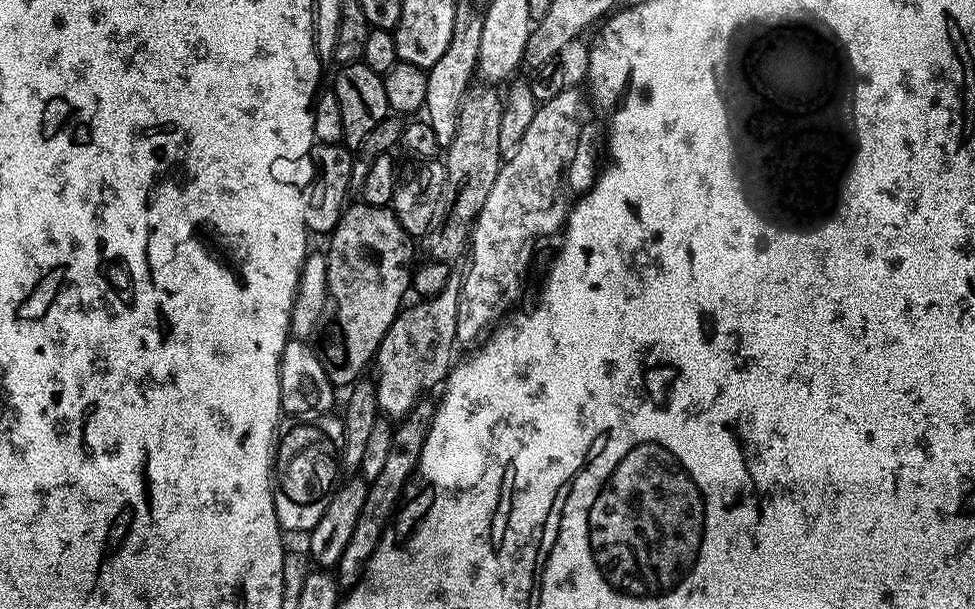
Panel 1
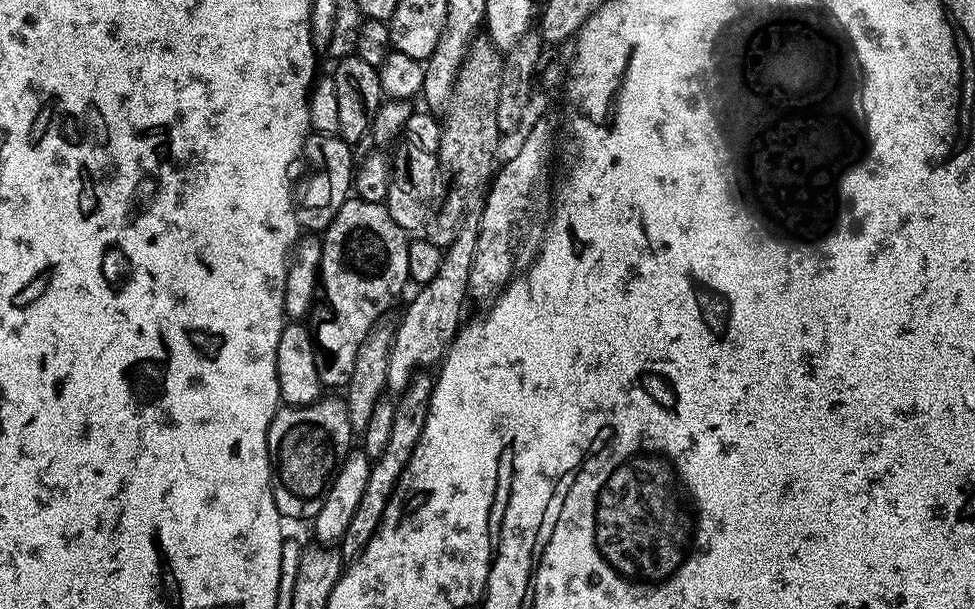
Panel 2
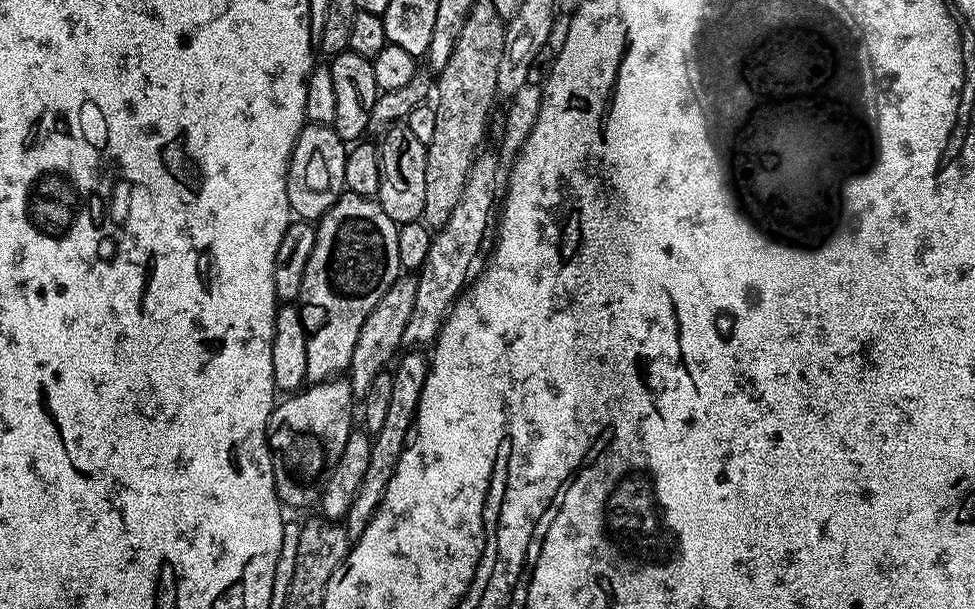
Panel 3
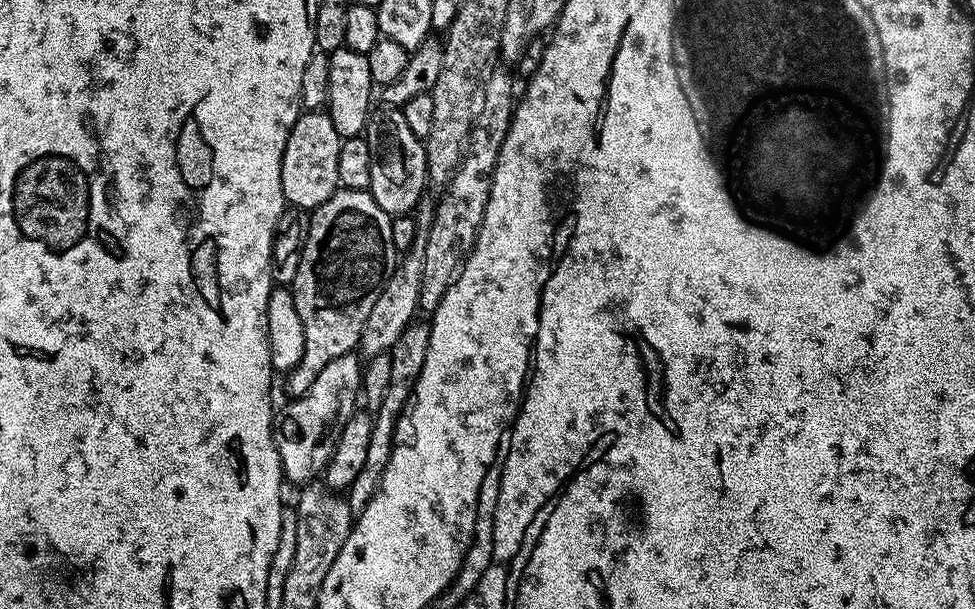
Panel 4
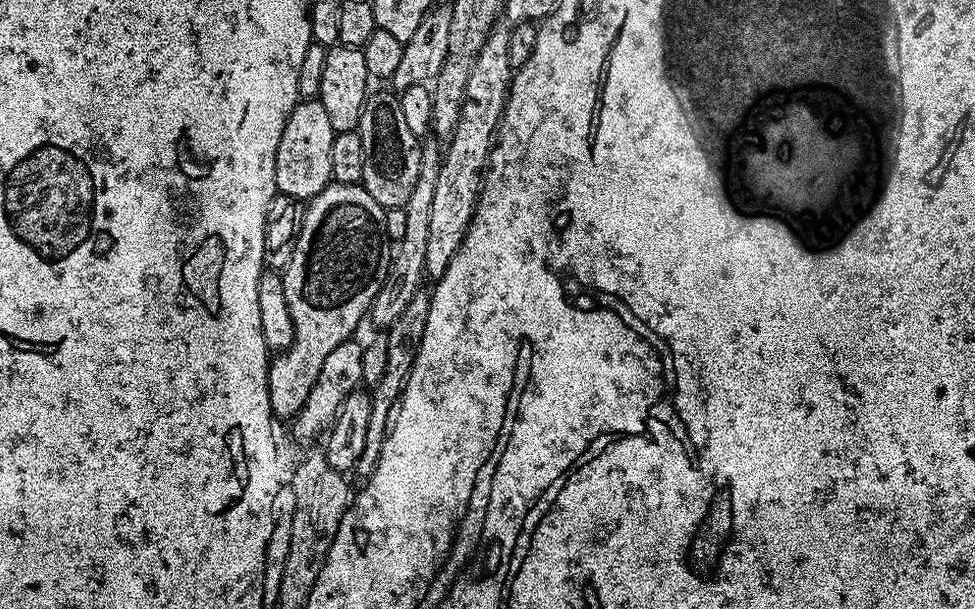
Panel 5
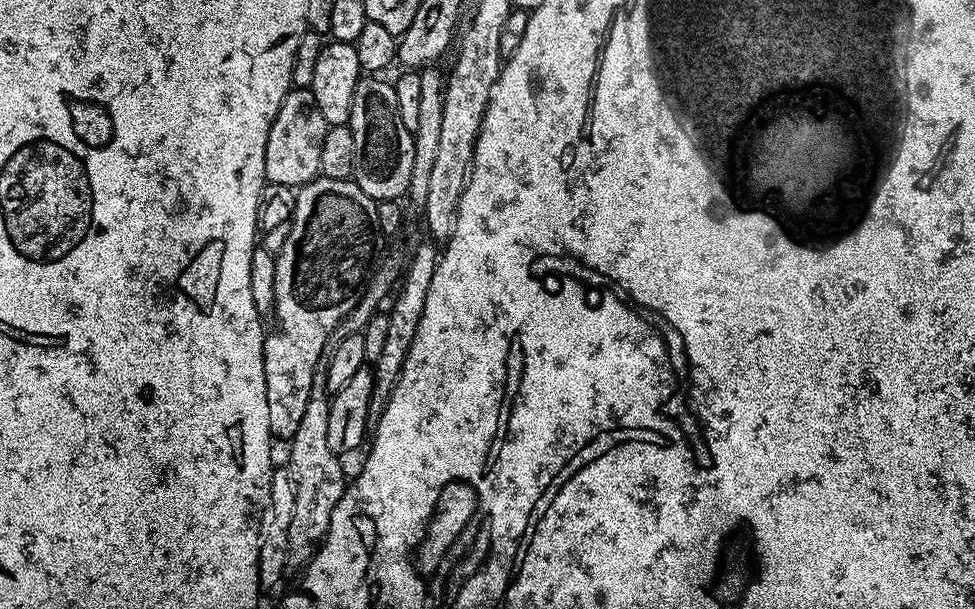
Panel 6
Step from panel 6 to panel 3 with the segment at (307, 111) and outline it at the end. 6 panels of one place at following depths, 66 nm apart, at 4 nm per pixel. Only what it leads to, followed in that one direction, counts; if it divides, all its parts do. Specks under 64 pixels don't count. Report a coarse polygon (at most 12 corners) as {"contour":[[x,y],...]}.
{"contour":[[305,123],[286,165],[293,217],[319,221],[345,195],[346,142]]}

